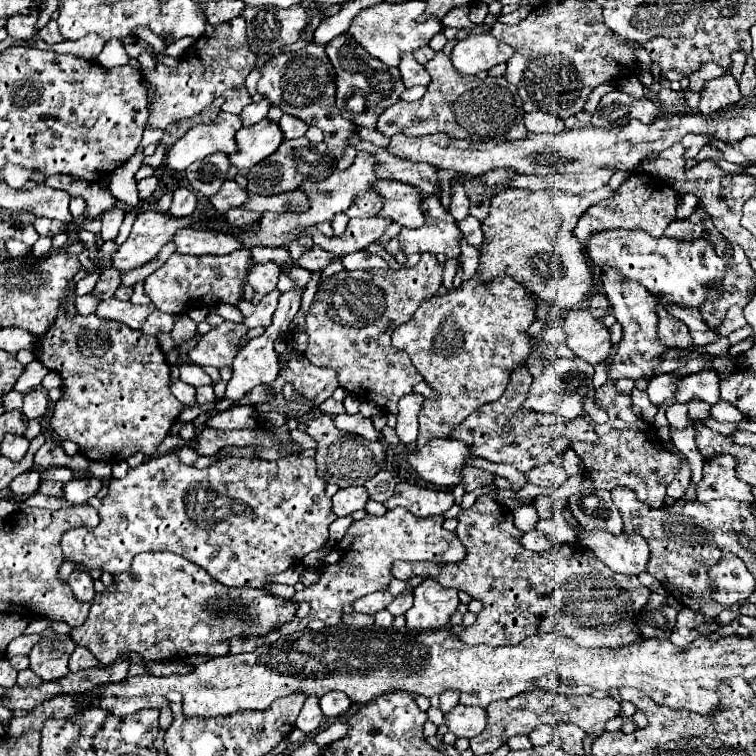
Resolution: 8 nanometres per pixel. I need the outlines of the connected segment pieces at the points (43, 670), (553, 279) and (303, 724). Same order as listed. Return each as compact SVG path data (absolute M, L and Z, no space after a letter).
M49 633L41 637L41 641L31 649L31 669L43 679L43 681L55 681L59 677L65 677L69 673L67 661L77 645L73 645L73 639L59 633Z
M607 185L583 195L555 189L505 189L495 195L491 211L483 221L485 239L479 247L477 277L489 283L499 275L509 275L555 311L577 309L593 285L593 271L585 261L583 245L573 235L573 229L591 205L611 195L613 191Z
M316 695L308 696L296 720L295 726L306 734L318 729L324 718L319 706L319 700L320 698Z

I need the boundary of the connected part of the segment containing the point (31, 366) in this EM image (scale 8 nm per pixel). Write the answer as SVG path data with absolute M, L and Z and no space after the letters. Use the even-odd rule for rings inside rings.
M33 360L26 365L24 372L14 385L14 389L22 394L29 392L41 384L48 372L49 370L40 361Z

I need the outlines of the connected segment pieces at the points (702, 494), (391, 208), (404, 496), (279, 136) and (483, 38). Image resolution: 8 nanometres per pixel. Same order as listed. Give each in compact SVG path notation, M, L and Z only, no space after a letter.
M721 455L705 463L703 479L697 485L697 501L708 503L711 500L729 497L737 501L755 501L751 485L741 483L735 477L737 461L731 455Z
M379 181L375 183L375 193L379 193L383 201L383 209L379 209L377 215L391 219L393 223L399 223L401 227L419 227L423 225L425 217L419 209L421 197L417 189L397 183L397 181Z
M399 483L391 499L385 501L387 509L405 507L415 517L431 517L441 515L453 505L453 495L449 491L435 491L425 489L409 483Z
M263 119L249 129L239 129L235 139L239 151L235 155L229 155L231 165L237 165L239 169L251 169L277 151L283 141L283 131L279 129L279 123Z
M469 35L453 47L451 61L459 75L469 77L479 71L489 71L495 65L507 63L511 55L513 49L507 43L497 41L493 35Z

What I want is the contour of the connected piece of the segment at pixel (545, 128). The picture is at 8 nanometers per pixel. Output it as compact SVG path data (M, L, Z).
M533 111L533 113L525 113L523 115L523 123L529 131L533 133L561 133L565 129L563 121L555 115L549 115L545 111Z

